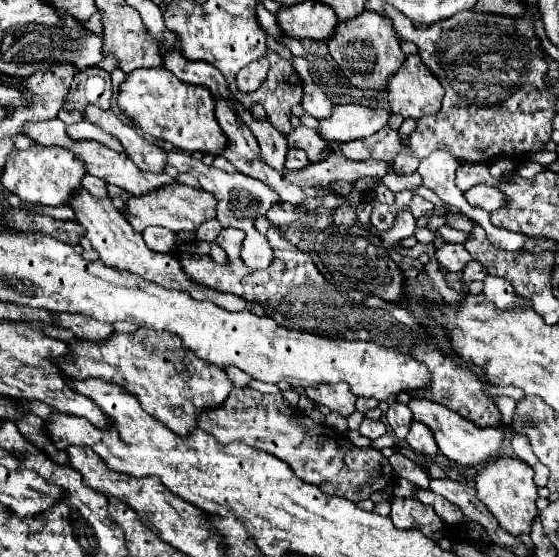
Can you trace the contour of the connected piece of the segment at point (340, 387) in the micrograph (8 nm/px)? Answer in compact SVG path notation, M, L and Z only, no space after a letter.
M339 382L339 384L321 384L321 386L313 386L307 388L305 394L315 402L315 404L323 404L333 412L339 412L341 416L349 416L355 412L355 396L351 394L347 382Z

